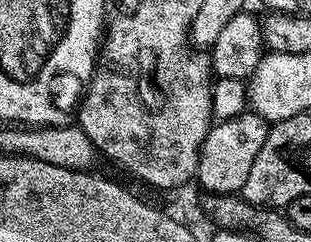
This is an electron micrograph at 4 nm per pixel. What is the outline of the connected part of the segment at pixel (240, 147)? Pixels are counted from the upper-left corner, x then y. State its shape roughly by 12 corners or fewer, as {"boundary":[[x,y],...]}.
{"boundary":[[252,110],[217,120],[199,150],[196,183],[240,193],[267,142]]}

